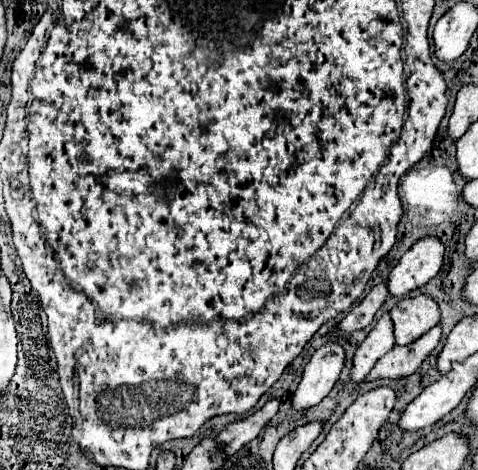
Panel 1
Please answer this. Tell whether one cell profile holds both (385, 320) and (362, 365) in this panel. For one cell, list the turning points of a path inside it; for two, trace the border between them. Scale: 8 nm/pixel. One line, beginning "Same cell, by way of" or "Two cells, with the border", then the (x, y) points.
Same cell, by way of (368, 361)

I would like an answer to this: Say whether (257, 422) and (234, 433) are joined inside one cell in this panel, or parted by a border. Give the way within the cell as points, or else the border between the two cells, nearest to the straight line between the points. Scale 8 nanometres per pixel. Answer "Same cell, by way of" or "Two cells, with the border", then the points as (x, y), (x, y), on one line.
Same cell, by way of (245, 426)

